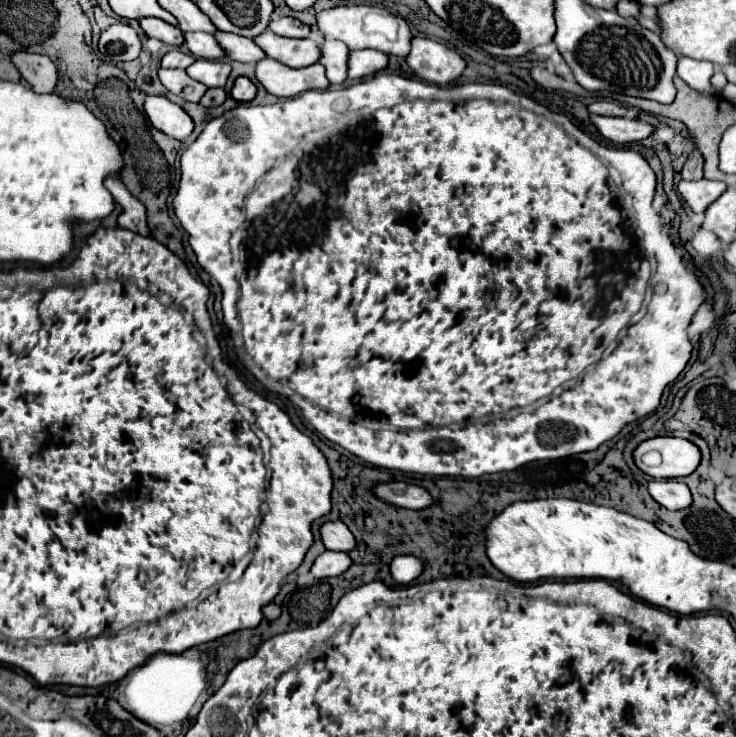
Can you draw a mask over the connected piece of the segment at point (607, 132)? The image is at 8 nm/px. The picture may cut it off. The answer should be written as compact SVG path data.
M591 116L593 126L597 132L613 142L613 144L631 144L647 138L655 128L641 120L629 120L629 118L609 118L609 116Z

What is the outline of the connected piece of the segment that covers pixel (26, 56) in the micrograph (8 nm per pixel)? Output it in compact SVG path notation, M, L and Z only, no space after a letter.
M17 52L13 54L13 64L19 68L21 76L31 84L33 92L37 94L55 94L59 74L57 66L41 54L29 54L29 52Z

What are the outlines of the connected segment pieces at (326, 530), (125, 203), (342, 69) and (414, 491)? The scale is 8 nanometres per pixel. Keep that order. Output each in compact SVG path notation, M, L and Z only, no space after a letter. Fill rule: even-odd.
M325 522L321 526L321 538L327 550L351 552L355 548L355 538L343 522Z
M105 178L105 188L111 192L111 196L115 198L115 202L123 208L117 218L119 226L125 226L131 232L137 232L141 236L149 236L147 230L147 222L145 222L145 206L127 190L127 186L123 184L121 178Z
M325 38L321 42L321 60L319 64L323 64L327 68L327 78L331 84L343 84L347 80L347 60L349 60L349 48L339 42L339 40L331 40Z
M407 482L381 484L381 486L375 486L373 492L377 498L381 498L385 502L391 502L395 506L409 508L409 510L423 510L423 508L429 508L435 504L433 496L425 488L407 484Z

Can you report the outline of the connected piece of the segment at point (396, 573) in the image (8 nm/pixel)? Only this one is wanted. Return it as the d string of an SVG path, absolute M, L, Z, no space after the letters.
M395 556L389 570L391 570L391 576L397 584L407 586L421 574L423 562L415 556Z

